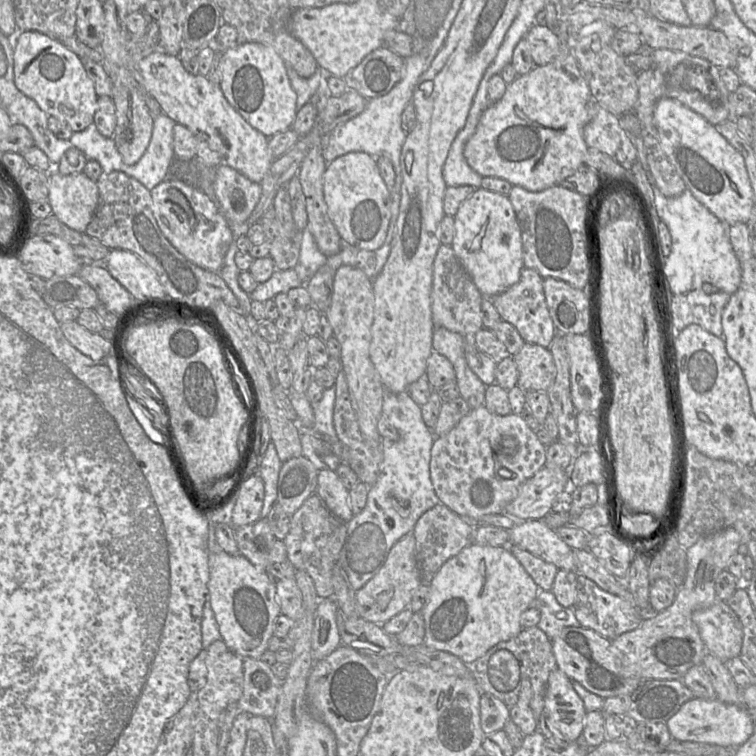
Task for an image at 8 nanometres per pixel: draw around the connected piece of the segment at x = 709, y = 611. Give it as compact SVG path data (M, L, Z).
M717 600L708 608L696 610L692 620L708 653L723 662L739 657L743 643L742 624L726 601Z

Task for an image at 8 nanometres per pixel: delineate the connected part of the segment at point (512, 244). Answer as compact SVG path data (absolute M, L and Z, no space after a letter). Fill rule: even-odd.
M476 189L459 206L454 227L451 247L483 297L495 297L519 280L524 267L521 229L508 195Z

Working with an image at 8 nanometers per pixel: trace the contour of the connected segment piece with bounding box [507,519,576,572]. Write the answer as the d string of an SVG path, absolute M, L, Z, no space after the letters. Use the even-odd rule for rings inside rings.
M526 520L507 530L509 544L526 550L558 569L576 572L574 550L540 520Z

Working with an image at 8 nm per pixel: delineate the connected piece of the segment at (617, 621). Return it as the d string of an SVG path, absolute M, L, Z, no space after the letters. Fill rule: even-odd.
M577 574L576 600L573 610L580 626L592 629L609 640L638 628L643 621L643 614L635 605L601 589L582 574Z

